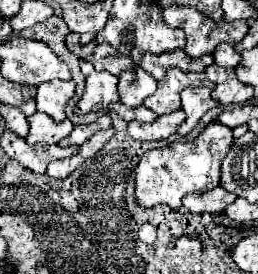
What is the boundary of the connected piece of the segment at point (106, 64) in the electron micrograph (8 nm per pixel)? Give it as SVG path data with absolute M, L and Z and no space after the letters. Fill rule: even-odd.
M70 33L66 37L66 47L82 61L88 61L92 63L98 71L108 71L112 75L120 75L128 69L134 67L134 61L126 55L120 55L112 45L108 43L86 43L86 45L80 45L78 43L78 35L76 33Z

